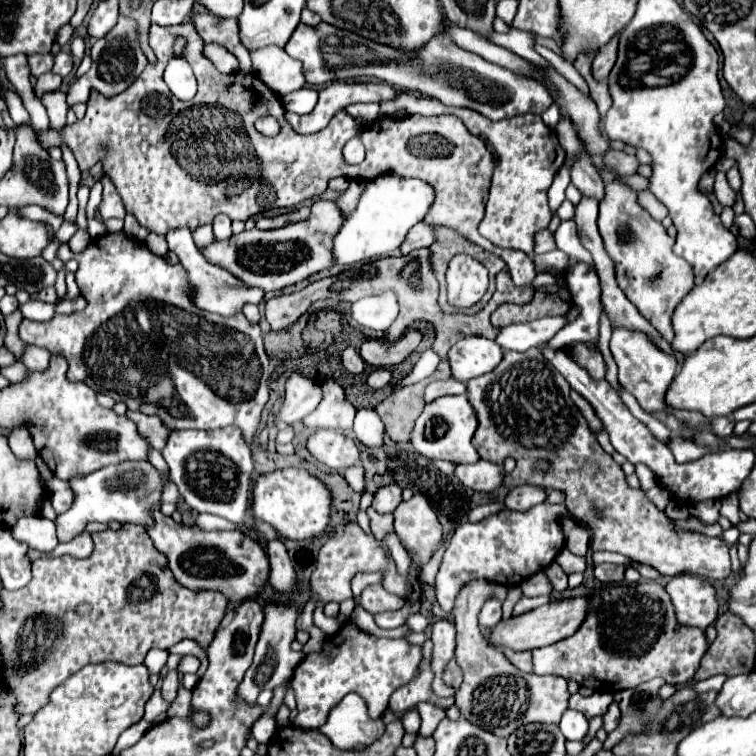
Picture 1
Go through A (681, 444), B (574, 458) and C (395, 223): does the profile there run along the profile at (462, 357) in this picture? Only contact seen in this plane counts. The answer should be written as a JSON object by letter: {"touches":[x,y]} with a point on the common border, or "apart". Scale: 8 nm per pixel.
{"A":"apart","B":{"touches":[491,371]},"C":"apart"}

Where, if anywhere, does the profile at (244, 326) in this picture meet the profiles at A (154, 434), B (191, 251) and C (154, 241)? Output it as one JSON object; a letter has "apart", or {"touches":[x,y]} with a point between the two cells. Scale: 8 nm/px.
{"A":{"touches":[151,415]},"B":{"touches":[212,312]},"C":{"touches":[152,250]}}

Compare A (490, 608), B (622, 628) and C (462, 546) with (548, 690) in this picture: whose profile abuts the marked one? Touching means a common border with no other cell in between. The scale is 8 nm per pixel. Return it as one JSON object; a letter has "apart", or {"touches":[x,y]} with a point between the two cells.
{"A":{"touches":[481,609]},"B":{"touches":[548,674]},"C":{"touches":[470,583]}}

